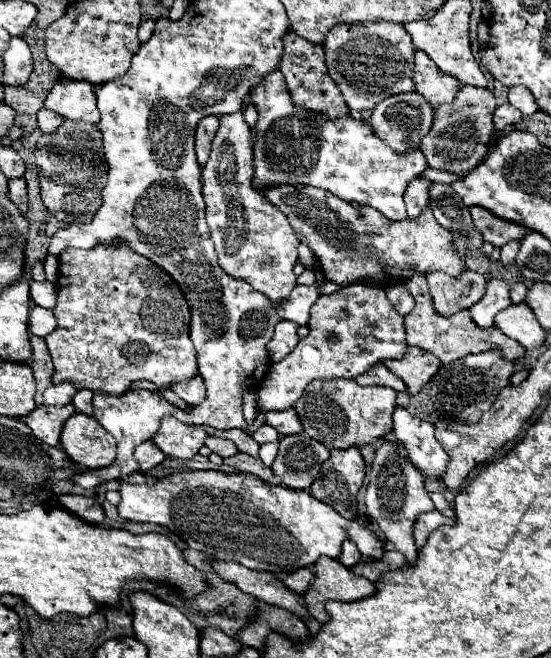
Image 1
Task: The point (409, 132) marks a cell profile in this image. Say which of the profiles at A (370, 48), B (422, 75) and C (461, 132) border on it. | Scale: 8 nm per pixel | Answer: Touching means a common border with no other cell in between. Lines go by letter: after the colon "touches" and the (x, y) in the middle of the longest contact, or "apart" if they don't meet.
A: touches (391, 96)
B: touches (425, 98)
C: touches (430, 127)

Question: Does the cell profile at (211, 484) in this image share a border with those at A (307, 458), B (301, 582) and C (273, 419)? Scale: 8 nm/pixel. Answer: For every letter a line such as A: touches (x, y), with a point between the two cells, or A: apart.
A: touches (295, 489)
B: touches (293, 570)
C: apart

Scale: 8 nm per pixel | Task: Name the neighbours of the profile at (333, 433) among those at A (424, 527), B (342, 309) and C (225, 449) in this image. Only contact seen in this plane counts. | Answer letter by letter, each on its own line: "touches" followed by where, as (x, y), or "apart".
A: apart
B: touches (321, 380)
C: apart

